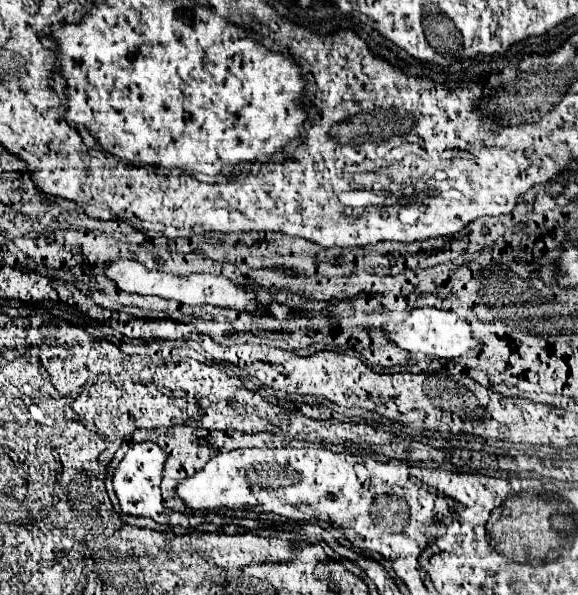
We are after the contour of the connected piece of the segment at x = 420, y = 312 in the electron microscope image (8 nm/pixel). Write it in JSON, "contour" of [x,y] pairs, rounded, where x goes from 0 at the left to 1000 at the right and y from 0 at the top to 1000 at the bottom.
{"contour":[[[740,514],[713,521],[713,528],[689,545],[661,545],[661,551],[668,555],[671,571],[682,575],[689,585],[706,588],[706,592],[730,592],[730,595],[758,598],[758,602],[792,602],[803,592],[827,582],[824,568],[817,565],[813,545],[806,538],[799,538],[796,531],[782,524],[768,524],[758,518],[740,518]]]}

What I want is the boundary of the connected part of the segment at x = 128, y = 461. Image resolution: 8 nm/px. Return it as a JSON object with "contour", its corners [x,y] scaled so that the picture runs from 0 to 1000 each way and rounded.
{"contour":[[[242,743],[232,746],[221,763],[215,766],[215,773],[208,776],[208,783],[197,793],[197,824],[201,834],[208,840],[211,861],[215,864],[228,864],[228,867],[256,867],[277,881],[308,881],[308,884],[343,884],[346,881],[346,867],[332,867],[332,864],[315,864],[304,861],[301,874],[298,874],[298,861],[280,847],[280,830],[277,830],[277,810],[280,810],[280,793],[284,793],[284,773],[287,773],[287,760],[263,743]]]}

